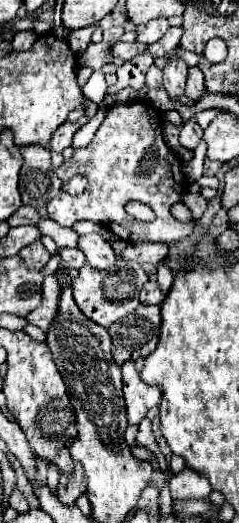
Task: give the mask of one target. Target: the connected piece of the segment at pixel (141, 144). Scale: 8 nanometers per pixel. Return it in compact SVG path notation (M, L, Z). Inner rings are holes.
M132 101L132 105L108 107L108 113L98 127L92 143L74 149L72 159L68 163L64 161L56 169L56 175L62 181L72 179L74 175L84 175L88 179L88 185L80 195L72 197L66 193L58 193L58 197L48 203L48 217L62 227L72 227L76 221L86 219L106 225L126 243L176 243L180 239L186 239L194 231L192 223L178 223L178 219L170 215L170 207L182 199L182 161L166 145L162 137L160 113L150 103ZM128 201L140 201L150 205L156 219L144 223L130 217L124 209Z

